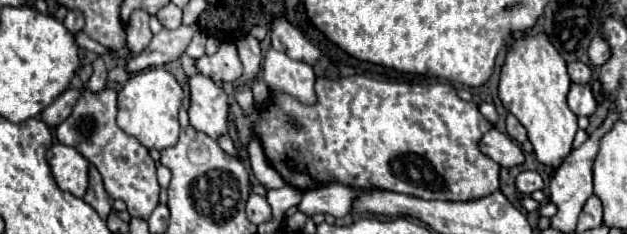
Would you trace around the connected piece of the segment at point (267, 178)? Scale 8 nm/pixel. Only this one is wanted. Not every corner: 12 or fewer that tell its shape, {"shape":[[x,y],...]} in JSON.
{"shape":[[260,140],[250,144],[252,173],[264,188],[282,188],[284,180],[266,164]]}

